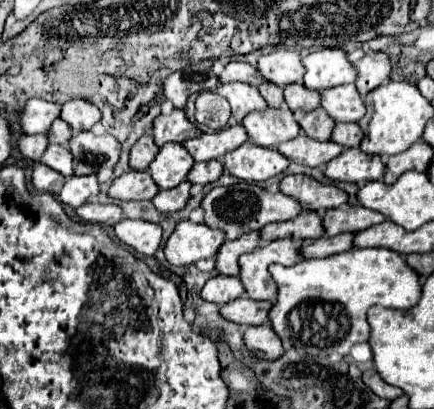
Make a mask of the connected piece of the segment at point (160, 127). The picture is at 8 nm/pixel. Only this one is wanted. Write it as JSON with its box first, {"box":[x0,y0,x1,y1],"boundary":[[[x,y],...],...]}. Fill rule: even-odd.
{"box":[154,109,202,147],"boundary":[[[174,109],[170,115],[158,115],[154,119],[154,143],[158,147],[162,147],[168,141],[184,143],[186,139],[194,139],[200,135],[202,131],[186,119],[184,111]]]}

